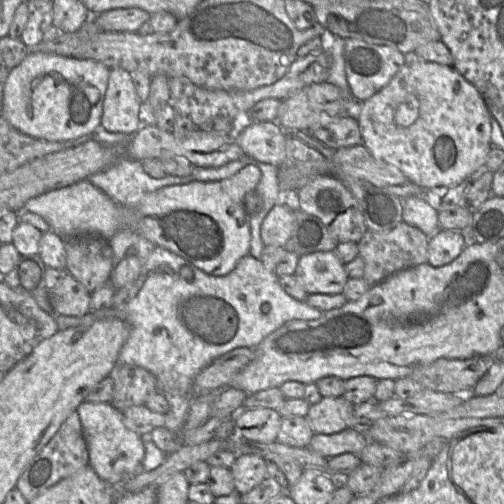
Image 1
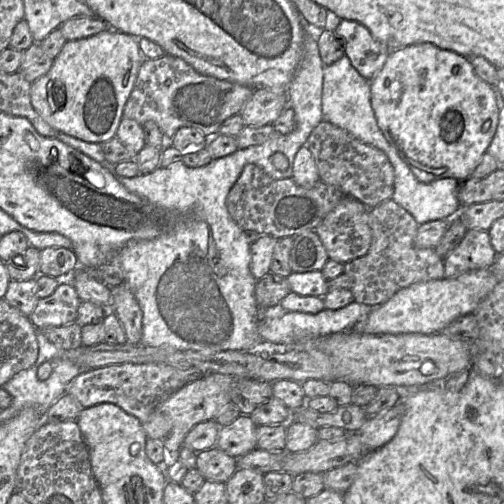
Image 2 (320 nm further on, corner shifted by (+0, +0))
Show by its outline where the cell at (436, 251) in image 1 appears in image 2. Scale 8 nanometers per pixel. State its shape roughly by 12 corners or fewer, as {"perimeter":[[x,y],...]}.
{"perimeter":[[468,230],[443,259],[444,278],[491,268],[488,231]]}

